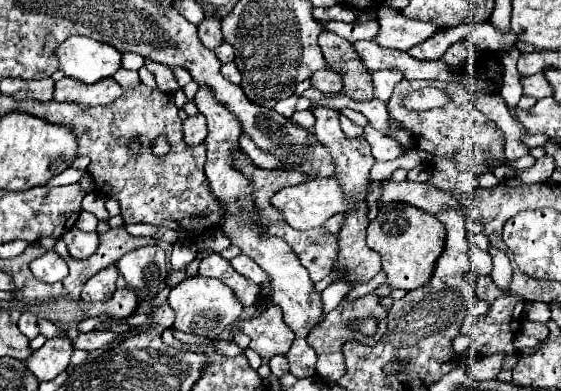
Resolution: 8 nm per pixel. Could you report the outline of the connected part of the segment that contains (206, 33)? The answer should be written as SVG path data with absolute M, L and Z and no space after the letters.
M207 16L201 24L199 24L199 38L203 42L205 48L215 50L223 44L223 36L221 36L221 22L215 16Z

